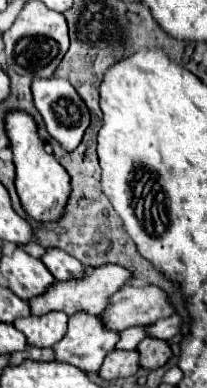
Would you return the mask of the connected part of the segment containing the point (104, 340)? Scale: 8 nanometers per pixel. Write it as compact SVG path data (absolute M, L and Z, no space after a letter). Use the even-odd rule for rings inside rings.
M74 314L68 320L68 334L52 348L54 350L54 360L72 364L72 366L76 366L84 372L96 372L96 370L100 370L104 356L114 350L118 338L120 338L120 334L114 334L114 332L106 330L102 326L102 322L98 322L98 316Z

